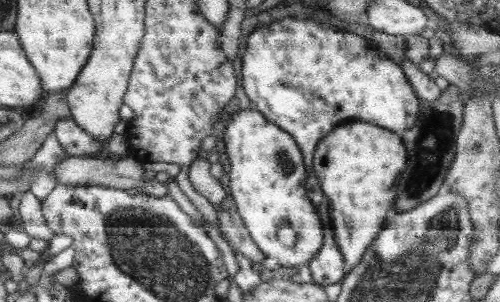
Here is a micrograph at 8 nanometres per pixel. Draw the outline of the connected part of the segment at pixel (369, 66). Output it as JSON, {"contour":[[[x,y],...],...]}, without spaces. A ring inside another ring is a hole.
{"contour":[[[287,17],[269,24],[269,26],[255,28],[253,33],[249,34],[247,45],[247,50],[242,58],[243,88],[253,105],[252,107],[262,112],[271,123],[278,124],[279,127],[295,134],[295,139],[299,139],[298,146],[303,147],[303,164],[307,169],[304,186],[307,189],[307,197],[315,206],[323,228],[321,249],[309,262],[309,269],[312,273],[311,281],[320,286],[337,283],[343,277],[345,260],[334,236],[332,219],[329,217],[331,203],[313,173],[315,147],[321,138],[329,134],[333,128],[346,122],[362,120],[401,135],[418,121],[417,118],[421,113],[419,97],[415,95],[414,87],[410,84],[402,67],[383,57],[373,43],[368,43],[365,38],[356,34],[337,31],[333,26],[322,23],[322,21],[305,20],[305,18],[303,21],[299,21],[299,18]]]}

